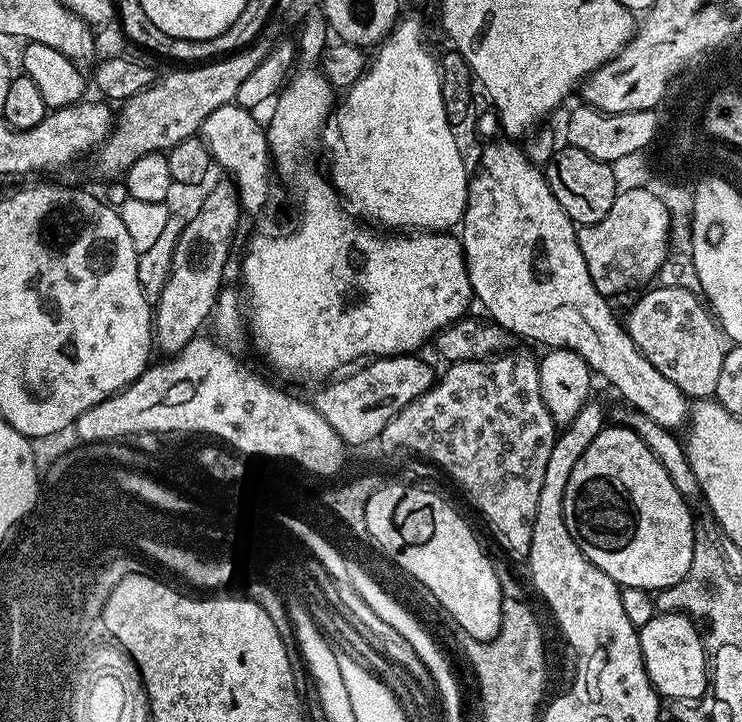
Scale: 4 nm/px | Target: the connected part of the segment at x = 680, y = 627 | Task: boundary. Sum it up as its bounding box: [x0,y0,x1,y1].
[638,611,710,701]

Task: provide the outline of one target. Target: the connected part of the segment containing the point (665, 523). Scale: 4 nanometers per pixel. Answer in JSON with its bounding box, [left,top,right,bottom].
[564,426,698,590]

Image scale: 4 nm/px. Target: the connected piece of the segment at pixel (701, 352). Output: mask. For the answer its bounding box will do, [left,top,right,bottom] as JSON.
[626,287,726,398]

